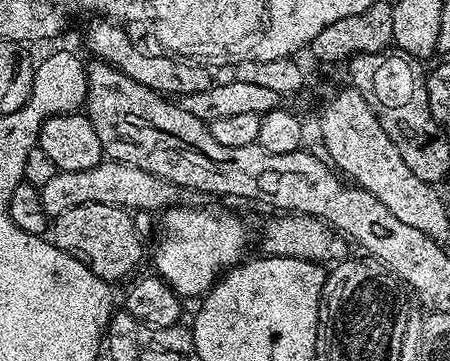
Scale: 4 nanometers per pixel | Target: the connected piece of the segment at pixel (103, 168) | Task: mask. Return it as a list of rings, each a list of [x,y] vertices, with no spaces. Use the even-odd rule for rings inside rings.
[[[106,158],[99,165],[82,171],[58,171],[47,185],[39,188],[41,204],[50,217],[62,215],[67,209],[75,209],[75,205],[98,203],[99,205],[115,205],[132,209],[134,212],[148,211],[150,213],[164,212],[170,207],[176,207],[182,202],[182,188],[171,181],[161,179],[130,163],[120,163],[117,159]]]

